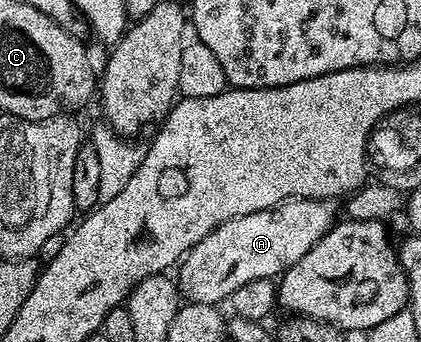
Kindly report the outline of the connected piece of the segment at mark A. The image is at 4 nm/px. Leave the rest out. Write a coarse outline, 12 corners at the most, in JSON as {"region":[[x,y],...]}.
{"region":[[286,198],[219,224],[181,259],[182,299],[276,279],[335,224]]}

